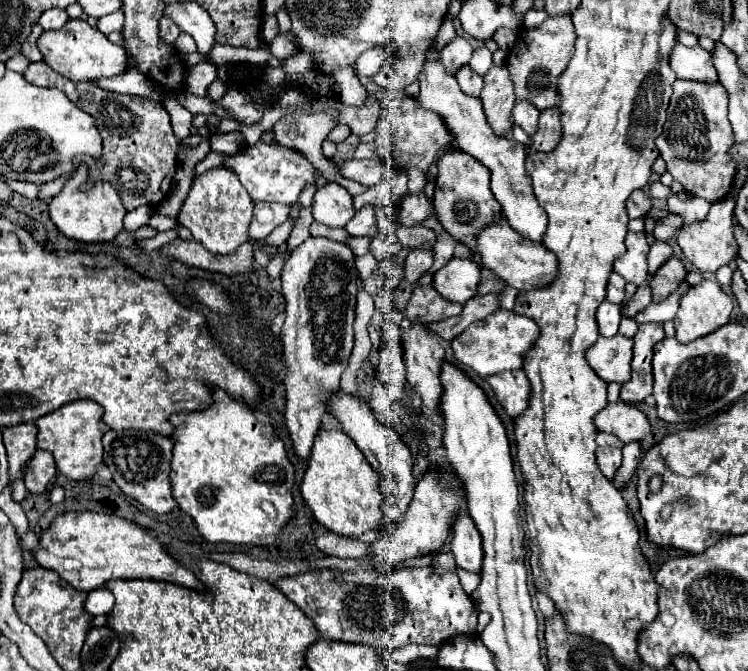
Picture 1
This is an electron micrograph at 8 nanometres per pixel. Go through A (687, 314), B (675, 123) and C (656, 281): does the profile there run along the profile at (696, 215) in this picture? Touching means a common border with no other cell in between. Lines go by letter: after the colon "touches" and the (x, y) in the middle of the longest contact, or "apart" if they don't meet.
A: apart
B: touches (701, 198)
C: apart

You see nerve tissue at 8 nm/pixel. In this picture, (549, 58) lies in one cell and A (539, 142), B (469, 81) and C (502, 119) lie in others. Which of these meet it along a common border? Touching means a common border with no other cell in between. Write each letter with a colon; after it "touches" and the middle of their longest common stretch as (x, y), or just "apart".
A: touches (548, 107)
B: apart
C: touches (511, 79)

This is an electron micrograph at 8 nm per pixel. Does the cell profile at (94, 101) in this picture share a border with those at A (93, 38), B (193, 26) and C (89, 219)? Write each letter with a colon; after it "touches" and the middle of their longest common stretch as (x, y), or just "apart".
A: touches (65, 76)
B: apart
C: touches (116, 191)

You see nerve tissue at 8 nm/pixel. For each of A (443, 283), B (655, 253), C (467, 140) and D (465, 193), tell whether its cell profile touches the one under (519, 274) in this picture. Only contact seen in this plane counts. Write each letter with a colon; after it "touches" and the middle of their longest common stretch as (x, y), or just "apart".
A: touches (476, 261)
B: apart
C: touches (517, 231)
D: touches (483, 228)

